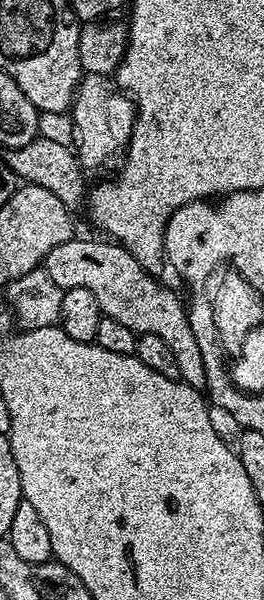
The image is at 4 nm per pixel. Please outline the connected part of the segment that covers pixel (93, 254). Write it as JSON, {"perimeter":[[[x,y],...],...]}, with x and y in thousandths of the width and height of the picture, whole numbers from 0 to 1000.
{"perimeter":[[[280,397],[239,403],[239,410],[208,410],[208,417],[193,417],[193,423],[178,423],[163,442],[167,458],[227,480],[311,480],[314,483],[345,483],[345,490],[360,490],[383,512],[386,527],[417,527],[436,530],[436,537],[466,537],[466,543],[500,547],[523,557],[587,557],[587,563],[617,563],[617,570],[633,570],[648,590],[663,590],[663,610],[678,610],[678,628],[701,638],[750,650],[777,647],[777,612],[769,610],[769,597],[754,593],[754,577],[739,570],[739,550],[723,550],[723,537],[716,535],[716,522],[705,508],[636,480],[625,473],[606,473],[591,467],[583,455],[568,448],[549,447],[496,422],[458,412],[439,403],[417,403],[398,397],[367,397],[383,400],[303,400]]]}

